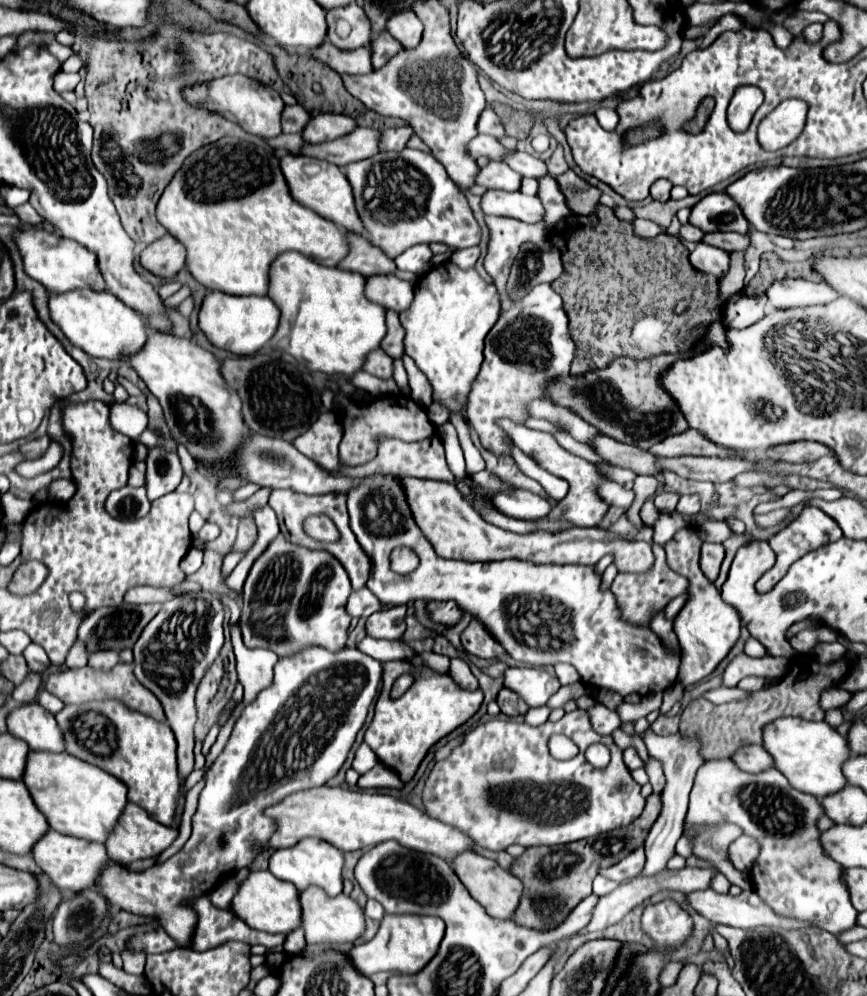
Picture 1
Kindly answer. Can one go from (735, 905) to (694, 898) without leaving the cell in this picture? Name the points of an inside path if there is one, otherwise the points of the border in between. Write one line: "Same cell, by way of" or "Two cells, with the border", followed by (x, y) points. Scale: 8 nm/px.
Same cell, by way of (715, 910)

